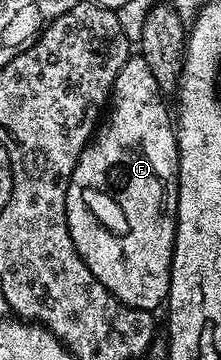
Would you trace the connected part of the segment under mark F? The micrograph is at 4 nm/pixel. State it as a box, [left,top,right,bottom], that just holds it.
[65,55,177,311]

